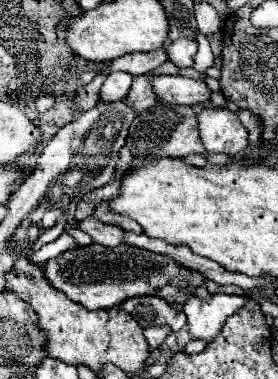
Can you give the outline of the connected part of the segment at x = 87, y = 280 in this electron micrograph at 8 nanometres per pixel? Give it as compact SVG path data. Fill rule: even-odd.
M98 243L76 247L72 251L64 251L56 259L48 259L44 263L44 277L52 283L52 287L64 291L68 299L84 305L86 309L110 309L132 295L156 295L170 303L186 303L190 289L206 281L204 275L178 265L172 257L130 245L104 247Z

